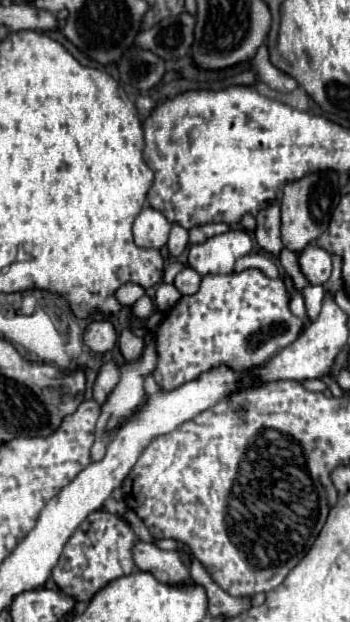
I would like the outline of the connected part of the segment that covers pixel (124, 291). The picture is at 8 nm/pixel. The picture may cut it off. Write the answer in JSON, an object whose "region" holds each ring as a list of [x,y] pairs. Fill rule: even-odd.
{"region":[[[125,283],[117,289],[117,301],[123,305],[123,307],[131,307],[139,297],[145,295],[145,289],[137,283]]]}

